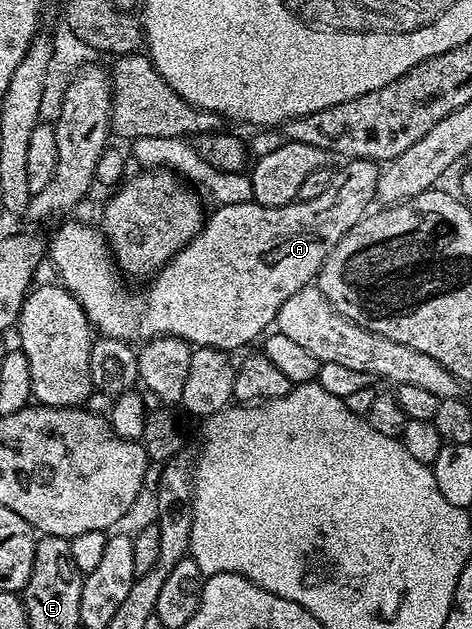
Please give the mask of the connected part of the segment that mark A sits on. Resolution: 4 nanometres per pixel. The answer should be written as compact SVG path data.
M349 159L343 165L345 167L335 168L332 171L330 185L326 185L326 190L318 197L300 199L299 201L293 201L281 207L258 205L255 201L235 203L234 205L226 205L225 207L217 206L215 208L216 212L213 215L211 212L205 218L204 228L162 270L151 276L150 282L147 284L149 287L145 291L136 291L133 295L124 288L123 281L125 282L125 280L122 278L121 272L116 266L115 259L112 258L112 253L108 249L108 242L104 240L104 232L100 230L99 226L92 224L91 227L88 223L64 223L57 229L52 243L50 239L46 251L50 259L52 255L52 263L56 266L57 273L60 274L58 276L59 282L80 302L82 309L86 313L88 322L92 324L93 328L101 336L109 335L115 339L127 339L129 341L137 341L136 339L140 339L139 341L147 341L156 338L157 335L173 335L179 339L185 339L187 343L193 344L196 347L216 347L219 351L235 353L239 347L244 347L247 343L254 342L256 338L259 340L275 324L276 314L280 306L289 297L294 297L294 293L298 293L298 289L309 286L319 276L322 265L326 261L326 257L334 249L334 245L338 245L338 241L342 241L344 234L354 225L358 225L358 221L369 214L370 208L373 206L371 203L374 203L378 177L380 176L377 164L373 163L370 159Z

